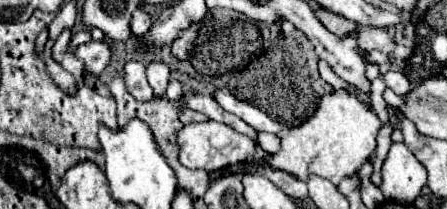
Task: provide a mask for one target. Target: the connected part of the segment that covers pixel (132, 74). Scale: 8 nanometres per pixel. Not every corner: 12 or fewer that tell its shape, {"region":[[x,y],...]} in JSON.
{"region":[[126,63],[126,87],[138,101],[152,99],[146,67]]}

